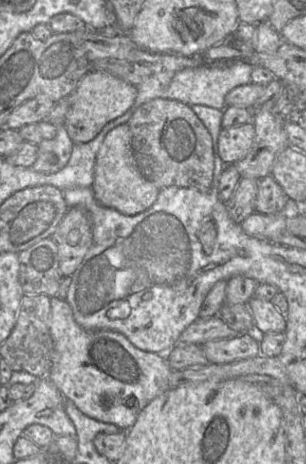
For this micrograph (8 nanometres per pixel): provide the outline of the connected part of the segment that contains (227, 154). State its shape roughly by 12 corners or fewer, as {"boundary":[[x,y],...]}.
{"boundary":[[252,123],[222,128],[216,156],[235,164],[254,140]]}

